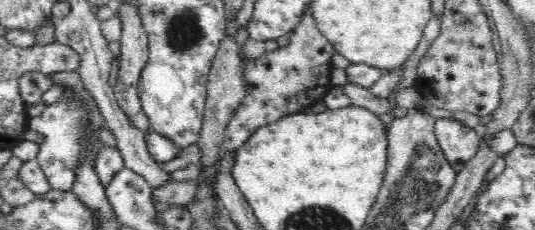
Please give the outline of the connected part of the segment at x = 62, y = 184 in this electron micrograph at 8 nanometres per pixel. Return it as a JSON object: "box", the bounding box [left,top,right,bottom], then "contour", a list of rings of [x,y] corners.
{"box":[29,87,105,192],"contour":[[[65,87],[57,100],[46,105],[38,117],[33,117],[29,121],[31,130],[43,135],[36,159],[51,190],[62,190],[63,192],[73,190],[77,182],[77,168],[81,166],[80,162],[87,157],[94,162],[99,151],[105,147],[97,134],[99,128],[94,128],[90,118],[91,114],[86,101],[77,95],[73,87]]]}

